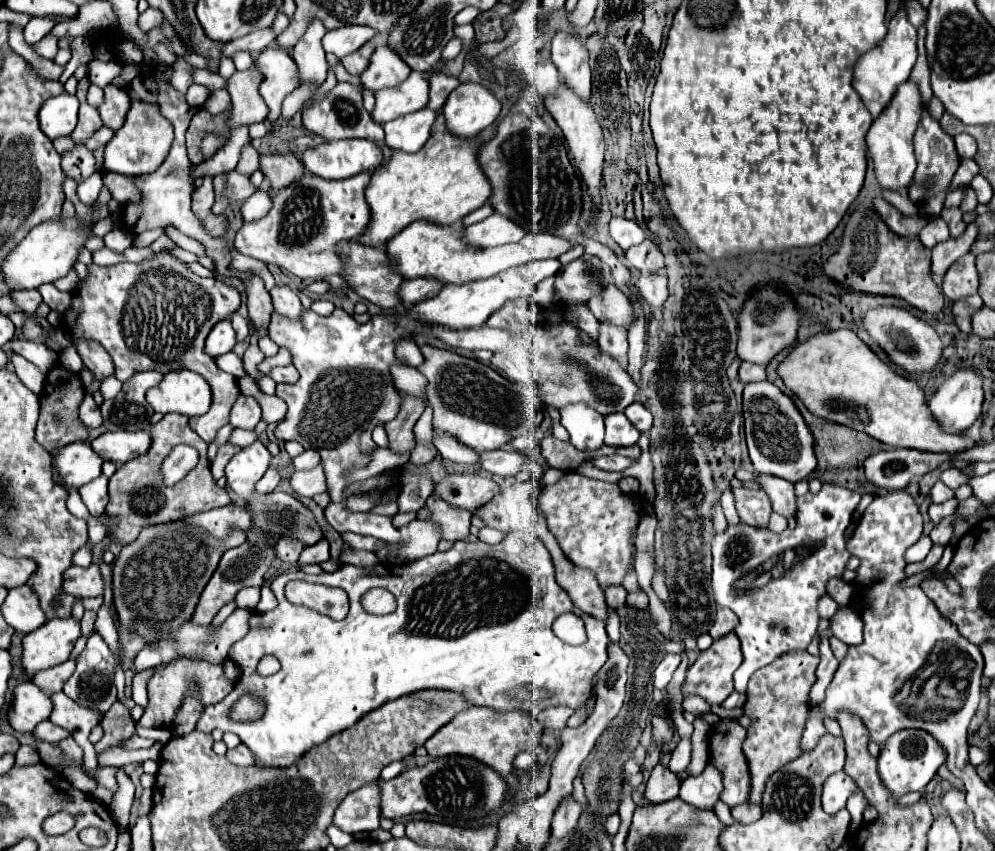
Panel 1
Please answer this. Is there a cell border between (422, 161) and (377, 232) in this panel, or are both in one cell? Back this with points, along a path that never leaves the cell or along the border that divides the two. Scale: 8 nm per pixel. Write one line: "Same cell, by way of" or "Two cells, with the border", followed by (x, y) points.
Same cell, by way of (388, 203), (386, 221)

